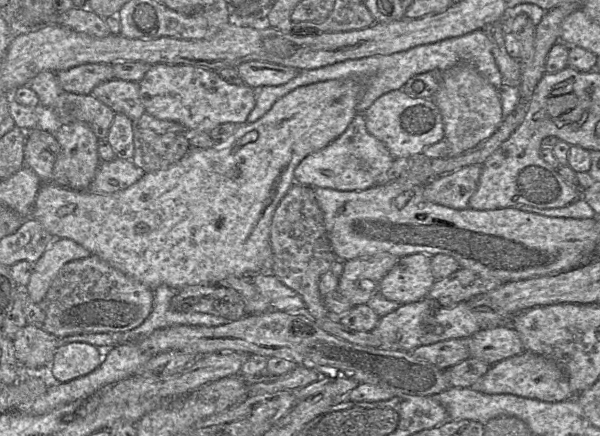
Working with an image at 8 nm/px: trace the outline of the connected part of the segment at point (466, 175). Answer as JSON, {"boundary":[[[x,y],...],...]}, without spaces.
{"boundary":[[[471,164],[436,177],[424,185],[423,196],[429,202],[453,209],[468,208],[481,172],[482,164]]]}

